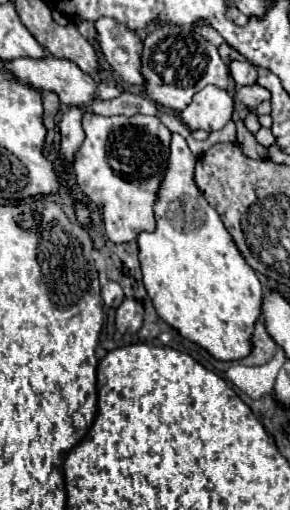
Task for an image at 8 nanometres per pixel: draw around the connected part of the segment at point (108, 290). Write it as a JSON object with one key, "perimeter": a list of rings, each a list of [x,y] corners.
{"perimeter":[[[108,282],[102,286],[102,298],[106,302],[106,306],[112,306],[112,308],[118,308],[120,302],[124,300],[124,292],[120,288],[118,282]]]}

